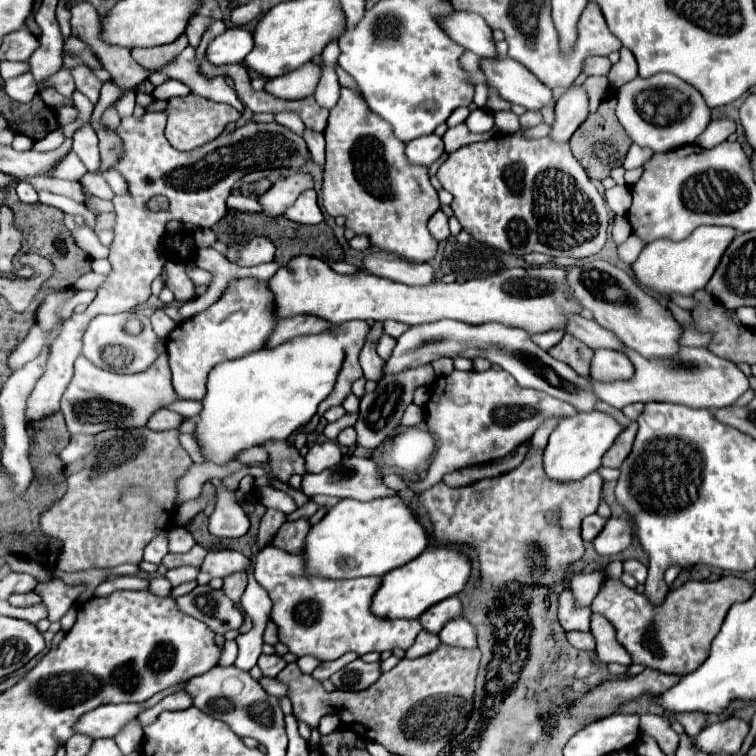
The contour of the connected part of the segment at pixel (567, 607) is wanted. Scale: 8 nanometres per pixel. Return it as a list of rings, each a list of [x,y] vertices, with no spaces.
[[[562,589],[558,595],[558,619],[564,631],[590,631],[590,615],[590,609],[574,607],[572,593],[568,589]]]

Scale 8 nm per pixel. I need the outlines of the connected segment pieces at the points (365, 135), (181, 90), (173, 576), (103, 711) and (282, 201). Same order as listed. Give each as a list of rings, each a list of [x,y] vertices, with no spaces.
[[[342,89],[340,101],[330,111],[324,135],[326,135],[326,169],[324,169],[322,195],[324,195],[324,209],[328,211],[328,215],[332,217],[344,215],[346,229],[354,231],[354,235],[366,235],[370,239],[370,245],[380,251],[396,253],[398,257],[416,263],[426,263],[434,259],[438,243],[430,235],[426,223],[440,209],[438,191],[432,187],[426,167],[414,167],[408,163],[404,155],[404,143],[394,137],[392,127],[380,115],[370,111],[366,101],[358,93],[354,93],[352,89]]]
[[[170,79],[170,81],[162,83],[160,87],[156,87],[152,95],[154,95],[156,99],[170,99],[170,97],[176,97],[176,95],[190,95],[190,93],[192,93],[190,87],[186,87],[186,85],[180,83],[180,81]]]
[[[182,565],[182,567],[170,569],[170,571],[166,573],[166,579],[170,579],[170,583],[172,583],[172,585],[180,585],[180,583],[184,583],[184,581],[192,581],[192,579],[196,579],[198,571],[200,571],[198,567]]]
[[[122,703],[122,705],[102,705],[96,711],[86,713],[76,723],[76,733],[86,733],[94,739],[116,737],[124,725],[134,721],[144,711],[142,703]]]
[[[296,173],[290,177],[284,177],[272,185],[270,191],[266,191],[260,199],[264,205],[264,213],[268,215],[284,215],[284,209],[290,207],[300,193],[314,187],[314,179],[310,173]]]

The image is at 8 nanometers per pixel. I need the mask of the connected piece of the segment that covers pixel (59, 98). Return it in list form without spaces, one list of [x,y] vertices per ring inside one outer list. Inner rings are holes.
[[[54,89],[42,91],[40,95],[42,95],[44,103],[50,105],[50,107],[66,107],[66,105],[72,105],[72,99],[70,99],[70,97],[64,97],[64,95],[60,95],[58,91],[54,91]]]

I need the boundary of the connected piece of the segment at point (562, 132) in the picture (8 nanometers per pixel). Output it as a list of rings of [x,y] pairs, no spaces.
[[[580,85],[572,87],[556,103],[550,139],[558,143],[568,141],[586,117],[588,117],[588,95]]]

